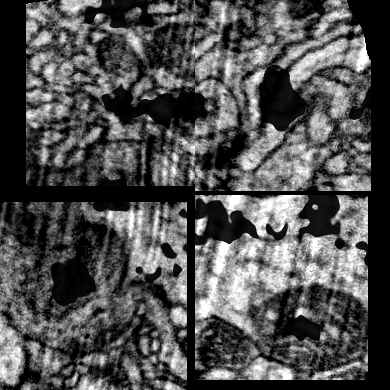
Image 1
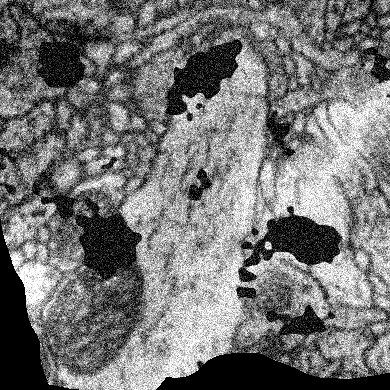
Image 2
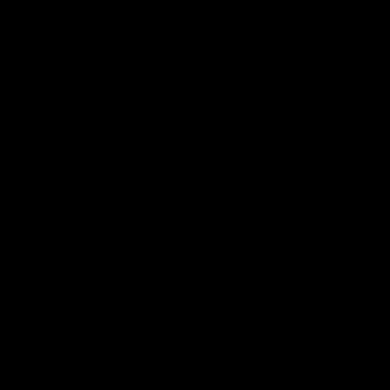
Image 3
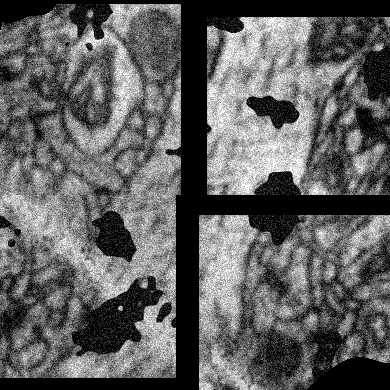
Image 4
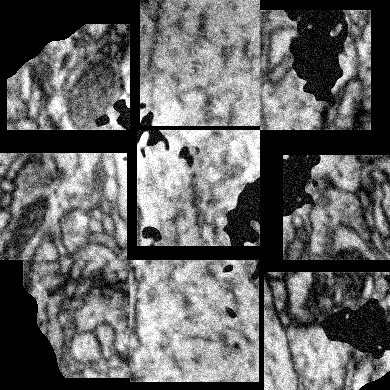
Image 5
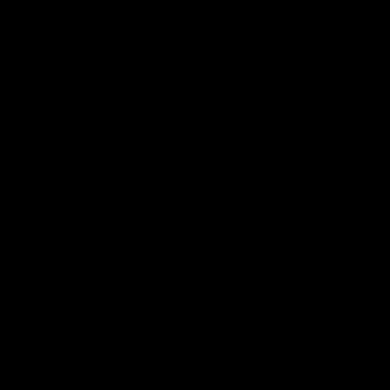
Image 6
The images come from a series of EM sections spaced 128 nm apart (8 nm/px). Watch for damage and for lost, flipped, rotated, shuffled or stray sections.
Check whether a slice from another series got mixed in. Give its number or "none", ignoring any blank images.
none

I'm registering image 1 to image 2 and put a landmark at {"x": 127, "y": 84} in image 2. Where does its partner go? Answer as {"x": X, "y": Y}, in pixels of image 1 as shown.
{"x": 85, "y": 345}

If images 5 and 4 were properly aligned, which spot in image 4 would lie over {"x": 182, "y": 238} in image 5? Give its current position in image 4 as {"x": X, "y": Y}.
{"x": 256, "y": 157}

